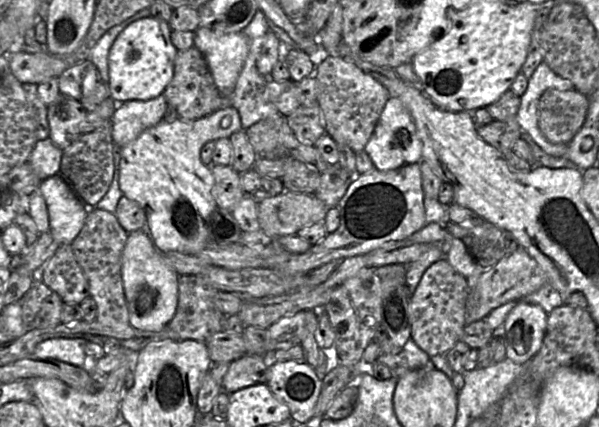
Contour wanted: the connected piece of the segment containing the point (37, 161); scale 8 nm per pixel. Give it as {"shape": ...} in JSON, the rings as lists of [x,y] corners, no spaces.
{"shape":[[[49,138],[38,140],[28,159],[35,174],[43,181],[59,174],[62,151]]]}

